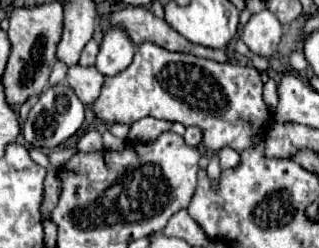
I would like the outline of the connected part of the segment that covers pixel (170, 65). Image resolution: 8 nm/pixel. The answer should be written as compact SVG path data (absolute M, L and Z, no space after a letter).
M141 43L135 49L133 61L129 67L125 67L119 75L105 77L105 83L101 87L99 97L95 103L91 103L91 109L97 119L103 123L135 123L147 115L155 119L165 119L165 121L179 121L185 127L197 125L203 129L203 145L207 153L213 153L217 149L223 149L225 145L233 147L235 151L243 151L251 145L251 137L255 133L265 133L267 131L267 121L269 121L269 111L267 105L263 103L261 97L263 91L263 81L257 69L253 67L243 67L235 63L217 63L209 61L203 57L195 57L189 53L173 53L167 51L155 43Z

